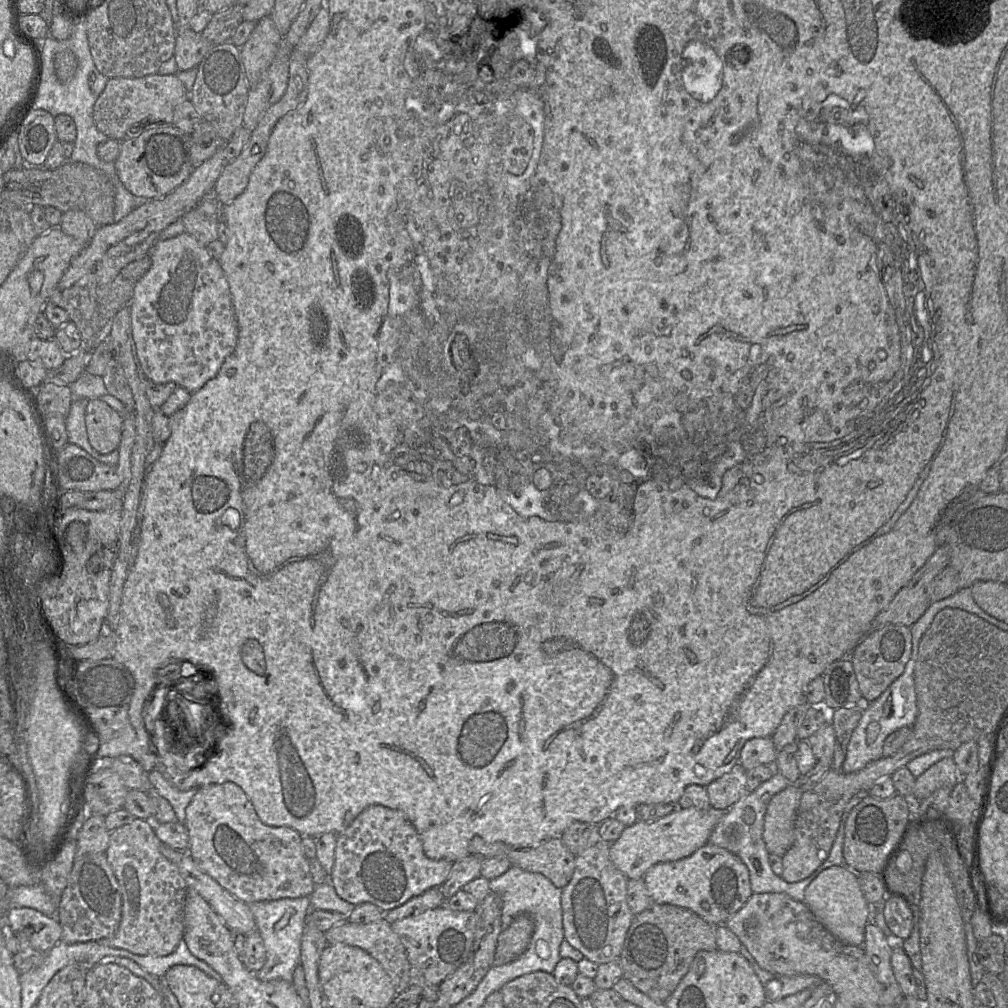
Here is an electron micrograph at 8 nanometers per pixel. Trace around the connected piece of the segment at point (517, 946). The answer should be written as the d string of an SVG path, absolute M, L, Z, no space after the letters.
M530 914L517 915L499 935L493 966L504 965L520 957L530 944L534 926L534 920Z

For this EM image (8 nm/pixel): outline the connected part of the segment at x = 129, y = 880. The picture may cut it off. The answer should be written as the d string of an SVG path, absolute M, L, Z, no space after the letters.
M135 818L110 833L105 853L119 884L122 912L114 935L98 943L138 955L166 956L183 939L187 885L178 867L160 852L161 844L151 820Z

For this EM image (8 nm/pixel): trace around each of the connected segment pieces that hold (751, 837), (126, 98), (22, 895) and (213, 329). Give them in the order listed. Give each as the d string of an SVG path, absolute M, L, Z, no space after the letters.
M775 771L770 779L761 783L754 791L748 792L726 811L725 815L713 829L708 842L725 848L742 860L749 870L750 887L753 893L785 893L796 901L804 902L804 891L806 887L823 870L832 866L845 865L843 857L845 823L840 822L830 853L822 865L819 866L813 874L802 881L794 883L786 882L781 876L778 876L773 872L769 862L770 853L766 849L762 835L764 828L764 815L768 803L775 794L790 785L792 785L791 781Z
M155 73L139 78L109 78L94 104L93 120L108 138L122 141L131 131L146 124L172 124L175 107L188 98L189 92L177 75Z
M41 883L9 888L9 897L10 907L21 906L33 908L58 921L57 906L46 893Z
M186 231L173 238L158 239L149 255L151 267L136 283L129 303L137 356L148 380L157 384L174 382L194 393L217 375L237 345L238 324L229 283L219 262Z

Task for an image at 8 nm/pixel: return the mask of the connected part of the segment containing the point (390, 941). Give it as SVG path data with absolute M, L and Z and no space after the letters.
M384 918L368 924L357 924L349 921L338 923L325 931L324 934L328 944L344 943L359 947L369 953L381 964L388 974L396 993L402 992L410 986L410 964L406 949L399 936L392 930L391 924Z

